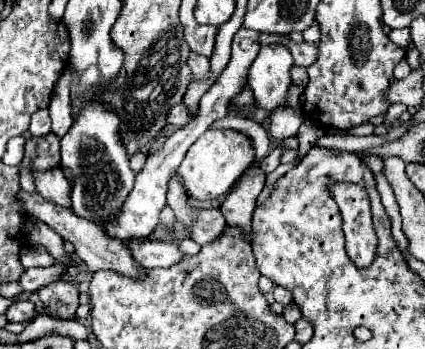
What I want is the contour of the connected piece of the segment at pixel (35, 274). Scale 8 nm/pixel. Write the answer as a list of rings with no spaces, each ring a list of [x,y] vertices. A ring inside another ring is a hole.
[[[55,260],[47,268],[29,268],[19,278],[19,284],[25,288],[25,292],[37,292],[39,288],[43,288],[43,286],[59,280],[63,276],[65,268],[67,268],[67,264],[61,262],[61,260]]]

